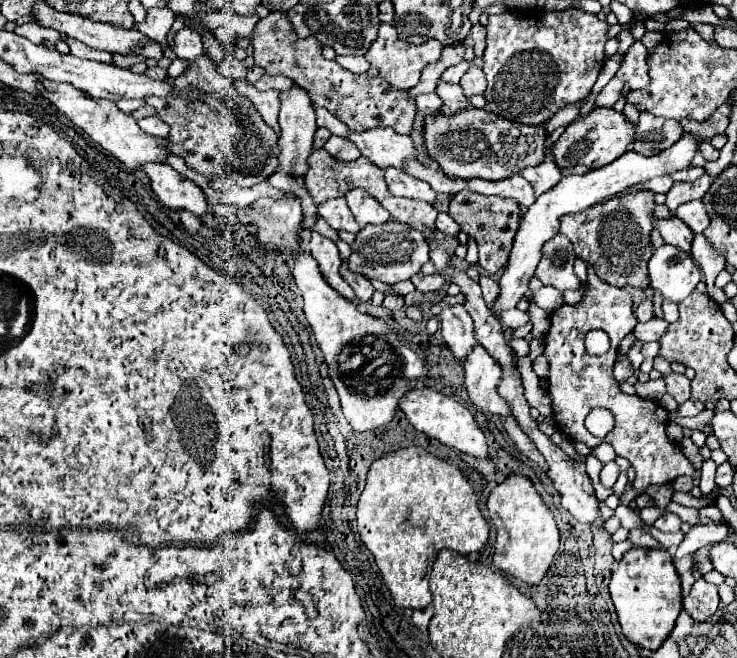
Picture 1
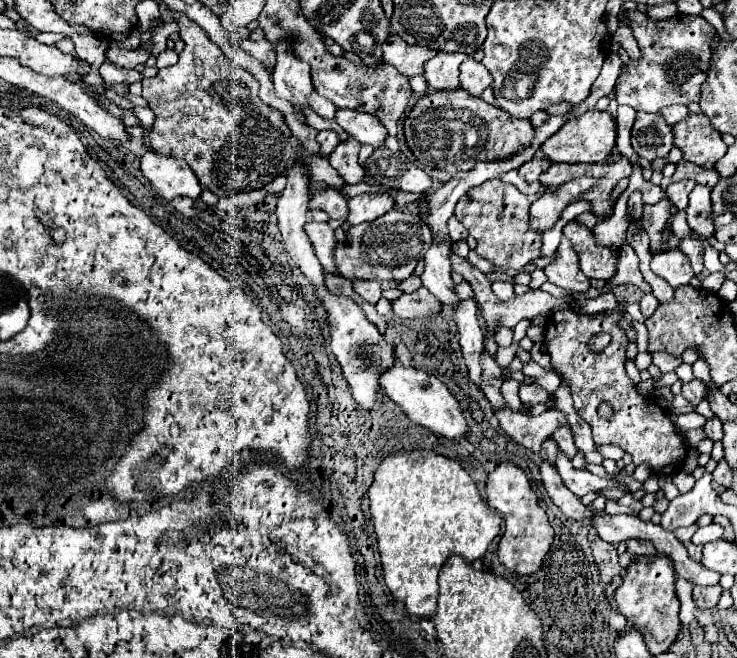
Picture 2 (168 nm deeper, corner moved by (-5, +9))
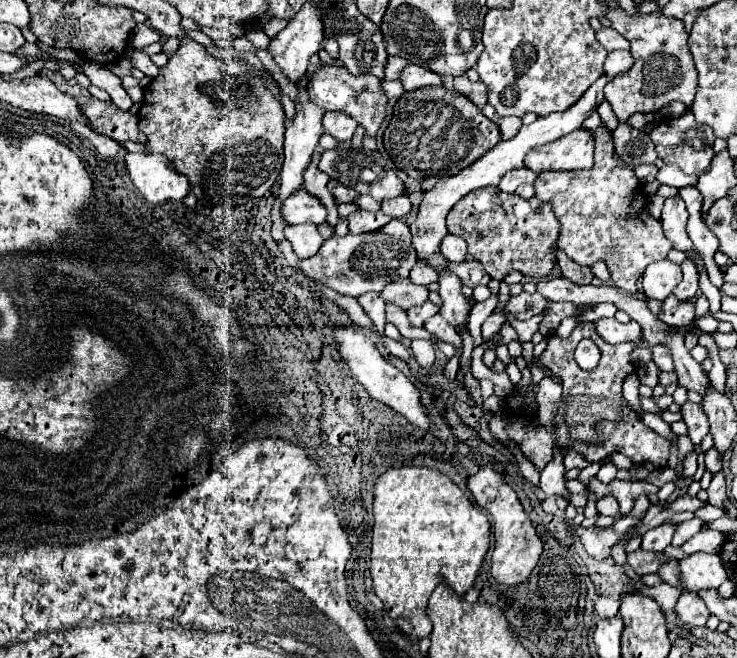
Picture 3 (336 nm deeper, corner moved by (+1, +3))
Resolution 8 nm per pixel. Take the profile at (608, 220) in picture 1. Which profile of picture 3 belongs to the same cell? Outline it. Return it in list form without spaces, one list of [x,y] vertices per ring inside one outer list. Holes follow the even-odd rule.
[[[558,250],[556,256],[558,256],[558,264],[560,264],[560,268],[562,268],[562,276],[564,276],[564,278],[568,278],[570,282],[580,284],[580,286],[590,284],[590,280],[592,280],[594,276],[592,276],[592,272],[590,272],[588,266],[576,264],[576,262],[570,260],[562,250]]]

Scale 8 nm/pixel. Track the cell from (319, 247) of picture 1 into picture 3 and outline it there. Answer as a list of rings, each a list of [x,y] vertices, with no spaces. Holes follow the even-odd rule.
[[[304,222],[298,226],[286,226],[284,236],[290,240],[298,258],[314,256],[324,242],[324,238],[318,234],[318,230],[312,222]]]

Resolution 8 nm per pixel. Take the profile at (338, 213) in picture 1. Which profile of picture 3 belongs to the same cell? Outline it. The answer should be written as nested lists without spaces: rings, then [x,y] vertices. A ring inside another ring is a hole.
[[[296,190],[294,194],[290,194],[282,202],[280,214],[286,224],[302,224],[302,222],[322,224],[326,220],[326,208],[318,202],[318,198],[314,198],[306,190]]]

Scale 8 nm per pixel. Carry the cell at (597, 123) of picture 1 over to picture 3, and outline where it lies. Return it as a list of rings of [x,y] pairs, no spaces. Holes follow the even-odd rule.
[[[578,128],[574,134],[532,148],[524,166],[538,172],[544,170],[580,170],[594,164],[594,138],[588,130]]]

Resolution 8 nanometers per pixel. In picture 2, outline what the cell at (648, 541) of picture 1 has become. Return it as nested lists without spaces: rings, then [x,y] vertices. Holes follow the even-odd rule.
[[[632,538],[626,544],[628,544],[628,552],[630,554],[656,554],[654,544],[648,542],[648,540],[636,540],[636,538]]]

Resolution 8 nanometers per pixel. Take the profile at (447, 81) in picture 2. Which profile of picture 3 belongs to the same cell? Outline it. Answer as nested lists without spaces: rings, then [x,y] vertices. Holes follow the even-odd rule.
[[[406,64],[400,70],[400,82],[404,90],[416,90],[422,86],[438,86],[442,84],[442,78],[438,78],[438,74],[430,74],[430,70],[422,70],[416,64]]]

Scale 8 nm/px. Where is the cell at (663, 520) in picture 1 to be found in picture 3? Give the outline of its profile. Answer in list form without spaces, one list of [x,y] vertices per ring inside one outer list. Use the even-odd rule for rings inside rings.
[[[666,522],[666,524],[662,524],[662,526],[656,526],[656,528],[648,530],[648,532],[642,536],[640,548],[642,548],[642,550],[650,550],[650,552],[662,552],[662,550],[670,544],[670,540],[672,540],[674,528],[676,528],[676,524]]]

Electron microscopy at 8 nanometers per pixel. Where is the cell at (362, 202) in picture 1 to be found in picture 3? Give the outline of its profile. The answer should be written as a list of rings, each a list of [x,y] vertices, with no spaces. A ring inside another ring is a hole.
[[[358,210],[354,214],[348,216],[348,228],[350,234],[364,234],[364,232],[374,232],[380,230],[382,226],[386,226],[392,218],[386,216],[384,212],[366,212],[366,210]]]

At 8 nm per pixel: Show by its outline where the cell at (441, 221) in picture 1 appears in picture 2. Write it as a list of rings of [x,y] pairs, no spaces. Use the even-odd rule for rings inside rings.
[[[452,216],[452,220],[448,220],[448,230],[450,230],[450,238],[454,242],[468,238],[468,230],[464,228],[464,224],[456,216]]]

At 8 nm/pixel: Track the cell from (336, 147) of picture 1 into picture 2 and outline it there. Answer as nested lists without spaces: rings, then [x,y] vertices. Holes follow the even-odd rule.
[[[348,136],[346,140],[338,142],[338,146],[328,156],[330,164],[338,170],[338,174],[348,184],[356,184],[364,178],[364,168],[358,164],[358,152],[360,152],[360,144],[352,136]]]

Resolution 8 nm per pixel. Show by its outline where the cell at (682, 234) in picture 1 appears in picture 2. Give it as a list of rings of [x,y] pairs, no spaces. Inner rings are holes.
[[[692,234],[692,236],[684,236],[680,238],[680,250],[690,258],[690,264],[696,272],[696,276],[704,270],[704,248],[702,248],[702,240],[698,234]]]

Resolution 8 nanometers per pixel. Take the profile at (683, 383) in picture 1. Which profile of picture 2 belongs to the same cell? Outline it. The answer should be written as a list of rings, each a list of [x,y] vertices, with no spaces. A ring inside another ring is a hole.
[[[696,378],[690,380],[690,382],[684,382],[684,384],[682,384],[682,396],[684,396],[690,404],[694,404],[694,406],[702,400],[704,392],[706,392],[704,382],[700,382],[700,380],[696,380]]]

